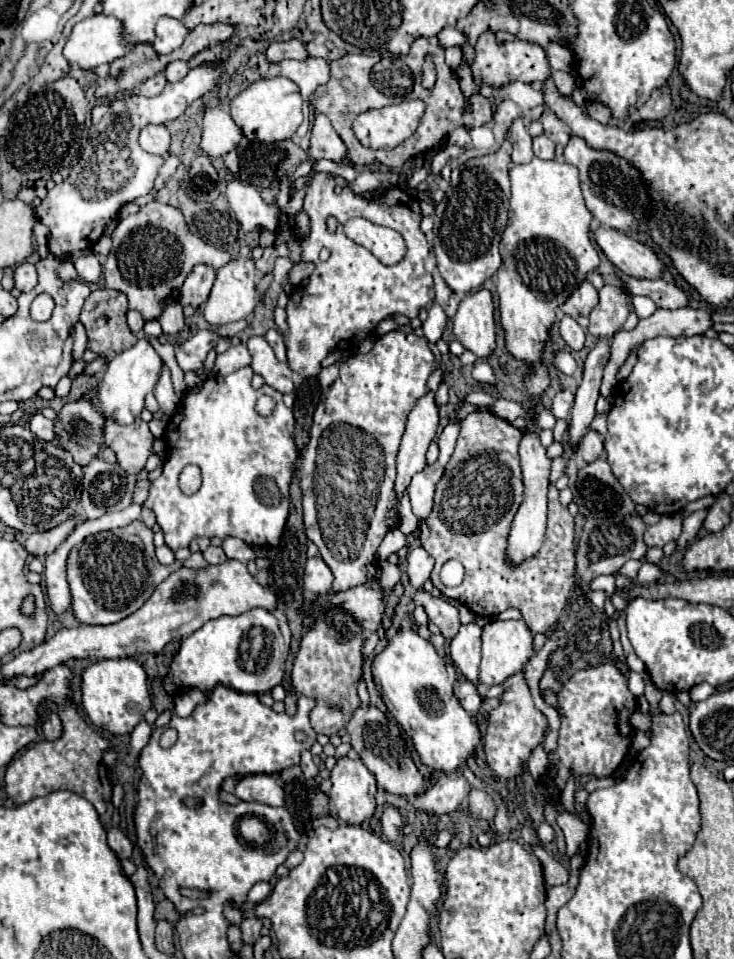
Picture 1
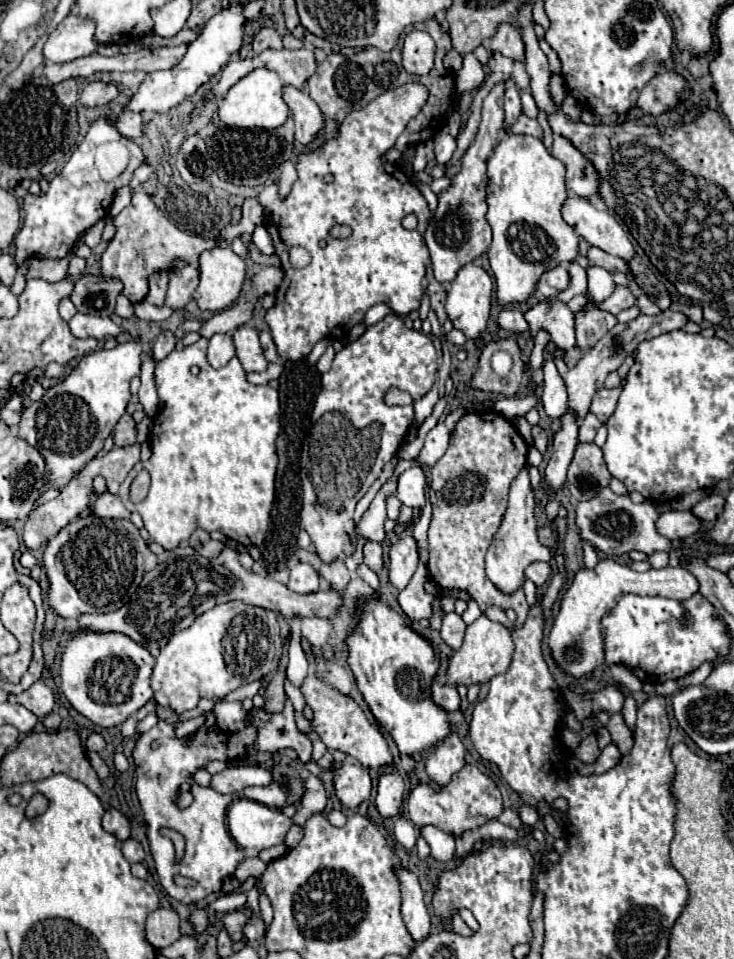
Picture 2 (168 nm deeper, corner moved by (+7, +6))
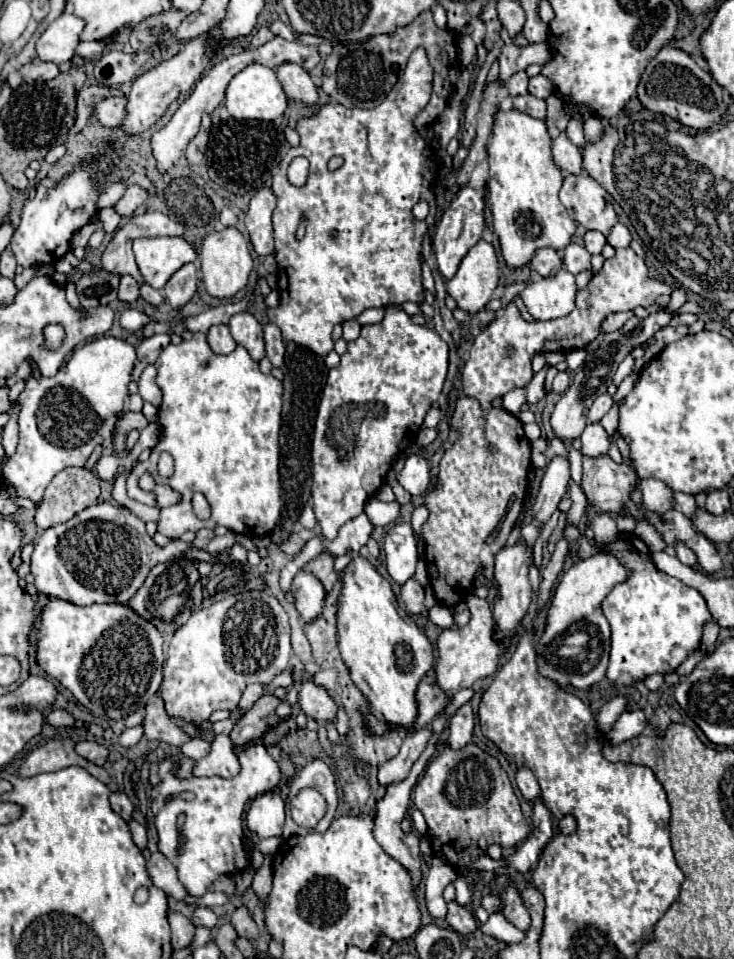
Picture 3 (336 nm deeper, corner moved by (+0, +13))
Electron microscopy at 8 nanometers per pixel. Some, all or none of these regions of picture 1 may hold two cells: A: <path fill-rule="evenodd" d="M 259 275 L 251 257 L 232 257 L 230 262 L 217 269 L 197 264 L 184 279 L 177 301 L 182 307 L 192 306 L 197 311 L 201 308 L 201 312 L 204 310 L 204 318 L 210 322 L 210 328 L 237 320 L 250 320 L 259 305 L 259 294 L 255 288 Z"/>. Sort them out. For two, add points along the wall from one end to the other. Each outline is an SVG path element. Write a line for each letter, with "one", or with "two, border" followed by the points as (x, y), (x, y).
A: two, border (216, 269), (209, 294), (201, 308)

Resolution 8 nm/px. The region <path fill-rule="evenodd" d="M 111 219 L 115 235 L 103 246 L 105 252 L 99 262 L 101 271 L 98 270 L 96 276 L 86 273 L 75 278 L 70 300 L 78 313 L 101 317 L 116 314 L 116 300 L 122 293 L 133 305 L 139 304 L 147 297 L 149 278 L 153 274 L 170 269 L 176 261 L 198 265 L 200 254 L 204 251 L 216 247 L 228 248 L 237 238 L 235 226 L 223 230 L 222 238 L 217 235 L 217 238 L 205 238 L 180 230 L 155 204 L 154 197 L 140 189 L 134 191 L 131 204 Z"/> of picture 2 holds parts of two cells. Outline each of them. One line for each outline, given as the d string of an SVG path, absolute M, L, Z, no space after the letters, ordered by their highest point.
M135 190L131 204L121 210L120 214L111 217L115 235L109 243L104 244L105 252L101 256L101 271L104 278L119 279L123 282L122 293L133 305L145 300L148 293L149 278L172 267L176 261L186 264L199 263L200 254L213 248L228 248L237 238L237 228L229 226L222 238L205 238L184 232L175 226L174 221L155 204L154 197L142 190Z
M86 273L75 278L70 296L78 313L92 316L109 317L115 313L116 300L123 291L123 282L119 279L104 278L99 273L89 276Z

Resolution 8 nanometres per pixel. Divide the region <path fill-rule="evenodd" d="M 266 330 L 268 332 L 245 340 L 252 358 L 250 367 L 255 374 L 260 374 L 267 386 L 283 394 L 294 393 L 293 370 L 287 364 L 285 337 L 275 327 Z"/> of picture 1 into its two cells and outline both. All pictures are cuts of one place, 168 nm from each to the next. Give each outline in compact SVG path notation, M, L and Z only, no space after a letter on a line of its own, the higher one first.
M266 328L268 332L263 332L263 337L268 341L268 344L272 347L274 355L279 362L287 362L287 351L285 345L285 337L281 335L281 332L277 328Z
M263 334L252 336L245 340L247 348L251 354L252 371L260 374L264 383L271 386L283 394L294 393L296 391L292 380L293 370L288 367L287 362L279 362L274 355L274 351L268 341L264 339Z

